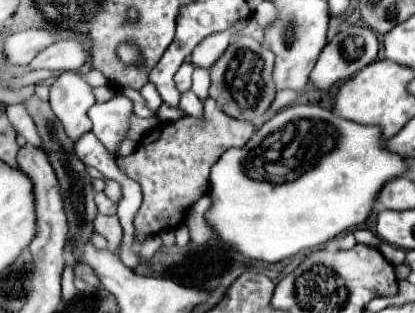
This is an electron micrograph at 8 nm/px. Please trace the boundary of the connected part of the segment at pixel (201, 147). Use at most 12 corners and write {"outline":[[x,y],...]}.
{"outline":[[217,109],[163,123],[117,163],[143,189],[135,243],[177,227],[255,127]]}

